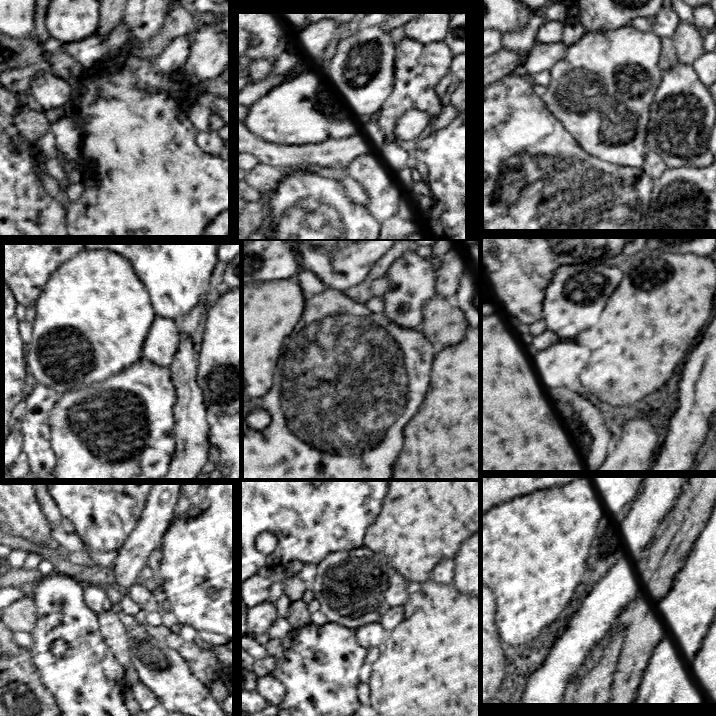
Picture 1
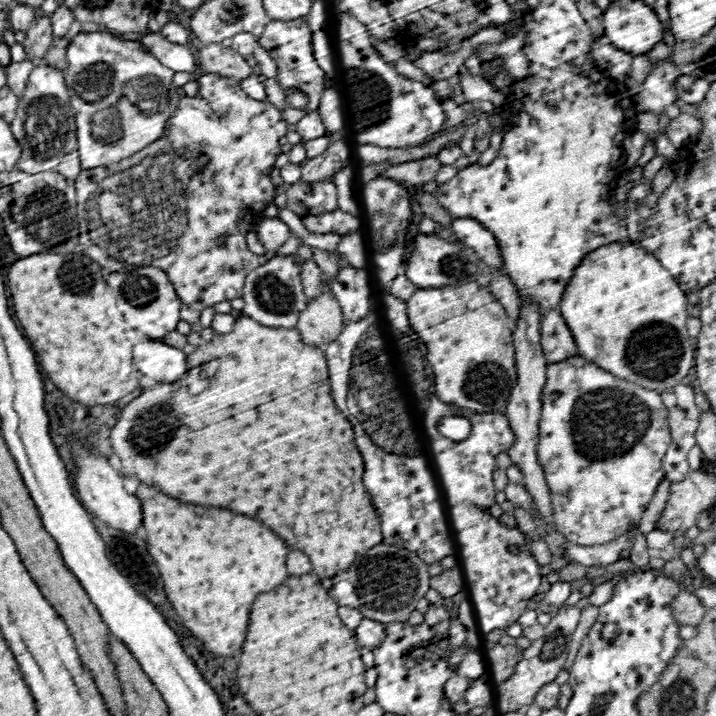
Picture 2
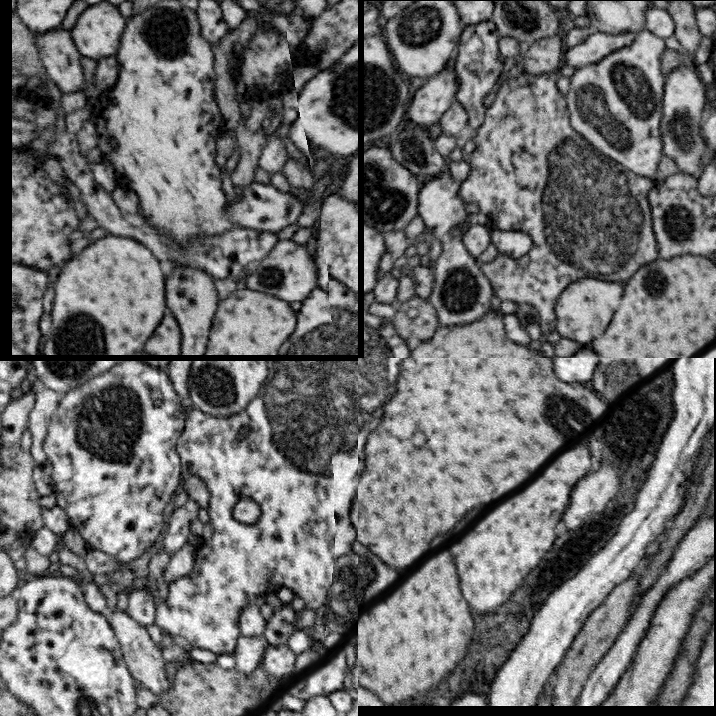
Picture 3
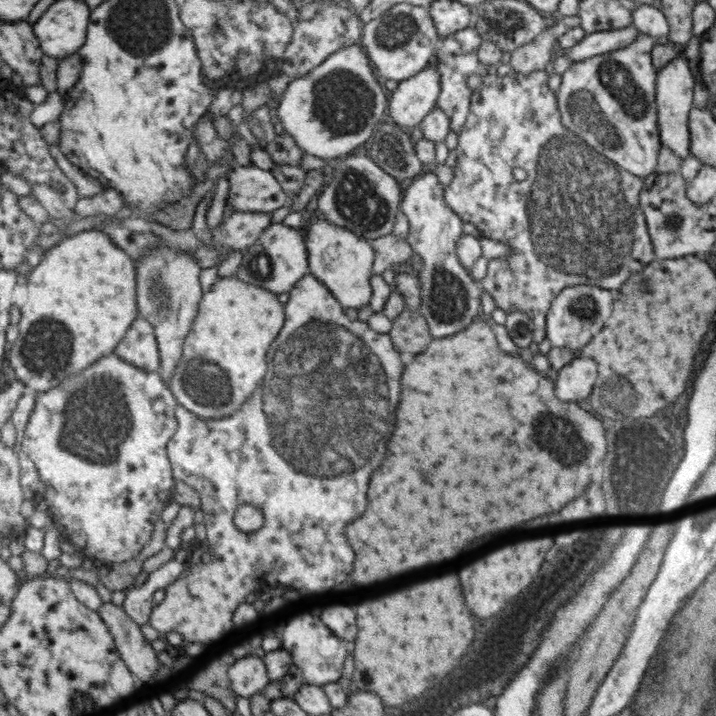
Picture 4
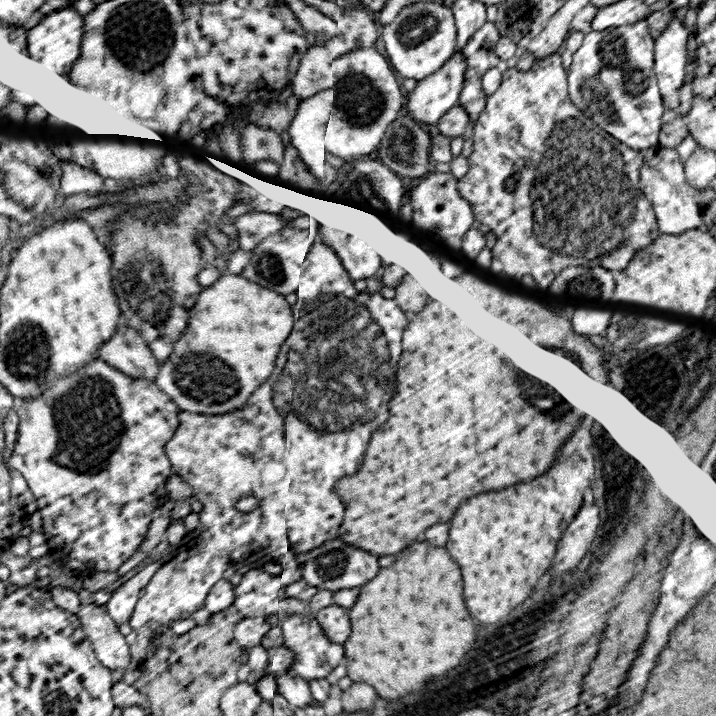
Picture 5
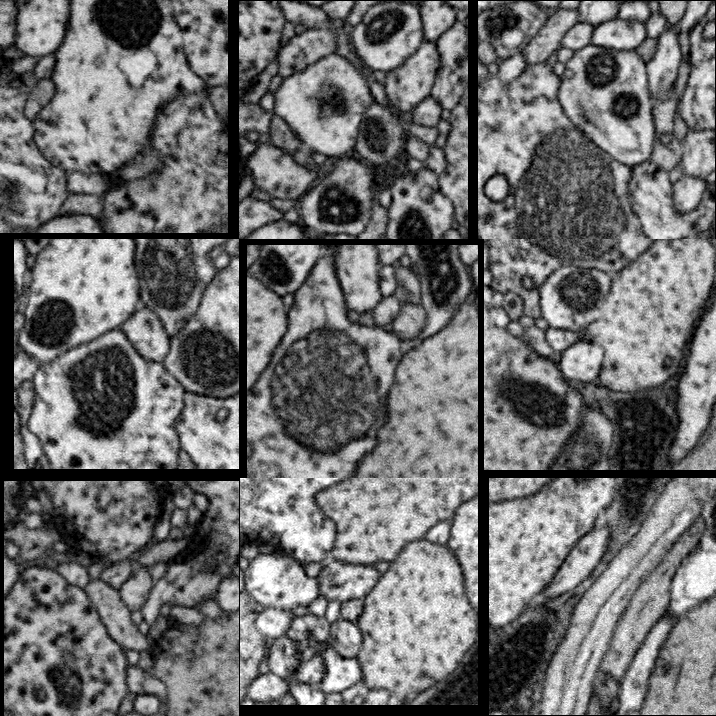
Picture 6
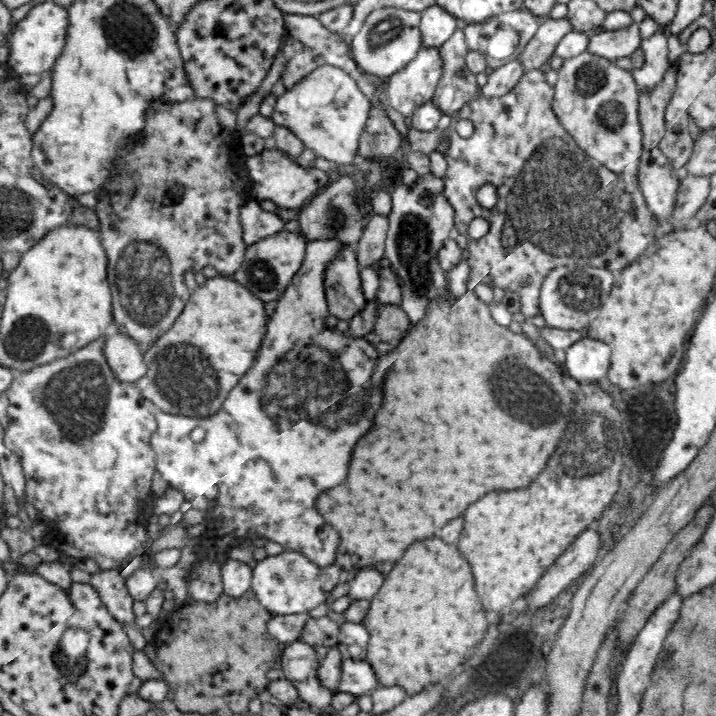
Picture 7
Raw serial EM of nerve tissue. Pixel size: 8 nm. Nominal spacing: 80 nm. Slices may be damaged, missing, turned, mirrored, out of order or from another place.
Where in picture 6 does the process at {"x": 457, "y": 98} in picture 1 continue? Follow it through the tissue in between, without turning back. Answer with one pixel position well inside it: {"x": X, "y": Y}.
{"x": 549, "y": 42}

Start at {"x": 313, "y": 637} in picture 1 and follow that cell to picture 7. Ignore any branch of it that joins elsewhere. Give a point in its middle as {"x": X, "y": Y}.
{"x": 359, "y": 678}

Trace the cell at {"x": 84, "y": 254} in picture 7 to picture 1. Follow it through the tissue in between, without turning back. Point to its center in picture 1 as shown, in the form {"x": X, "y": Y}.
{"x": 91, "y": 324}

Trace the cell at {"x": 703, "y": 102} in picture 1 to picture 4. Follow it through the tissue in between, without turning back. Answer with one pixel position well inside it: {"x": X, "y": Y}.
{"x": 675, "y": 82}

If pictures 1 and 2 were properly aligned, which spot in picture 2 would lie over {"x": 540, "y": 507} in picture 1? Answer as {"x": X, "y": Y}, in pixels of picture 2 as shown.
{"x": 205, "y": 524}

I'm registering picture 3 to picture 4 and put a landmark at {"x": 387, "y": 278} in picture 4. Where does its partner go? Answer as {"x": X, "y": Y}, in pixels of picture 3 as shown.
{"x": 396, "y": 270}

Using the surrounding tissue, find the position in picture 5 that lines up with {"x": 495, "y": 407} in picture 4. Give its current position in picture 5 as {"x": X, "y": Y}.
{"x": 494, "y": 367}

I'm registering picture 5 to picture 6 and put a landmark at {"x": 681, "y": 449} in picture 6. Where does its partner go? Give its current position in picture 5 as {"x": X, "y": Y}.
{"x": 688, "y": 403}

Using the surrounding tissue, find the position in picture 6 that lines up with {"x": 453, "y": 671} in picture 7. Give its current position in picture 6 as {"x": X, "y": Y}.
{"x": 443, "y": 669}

